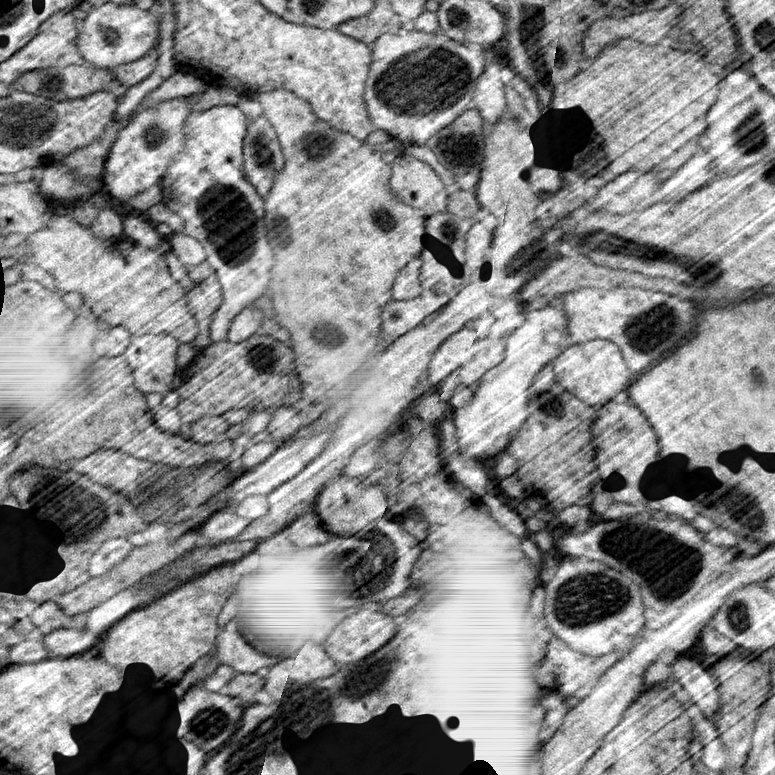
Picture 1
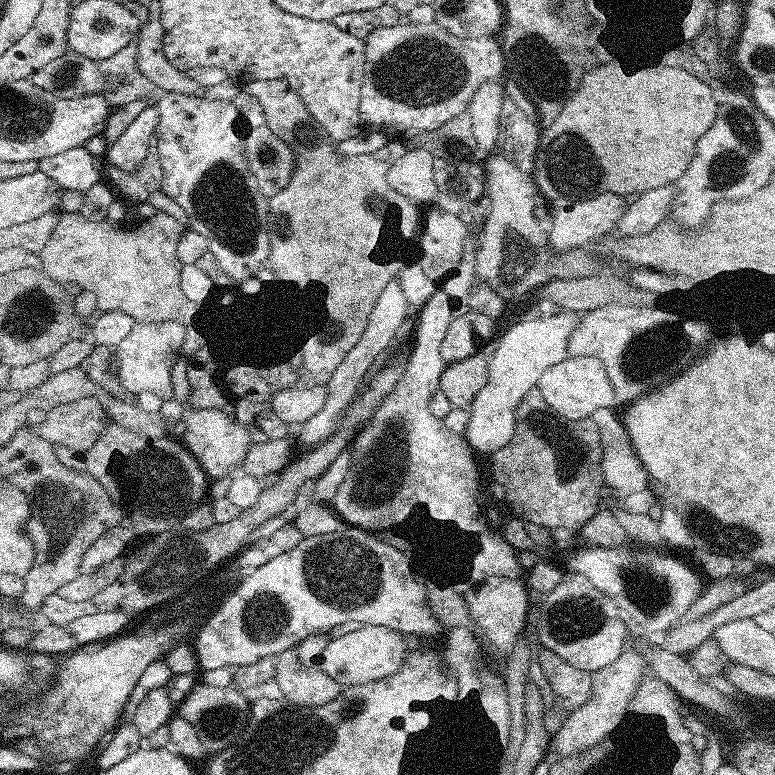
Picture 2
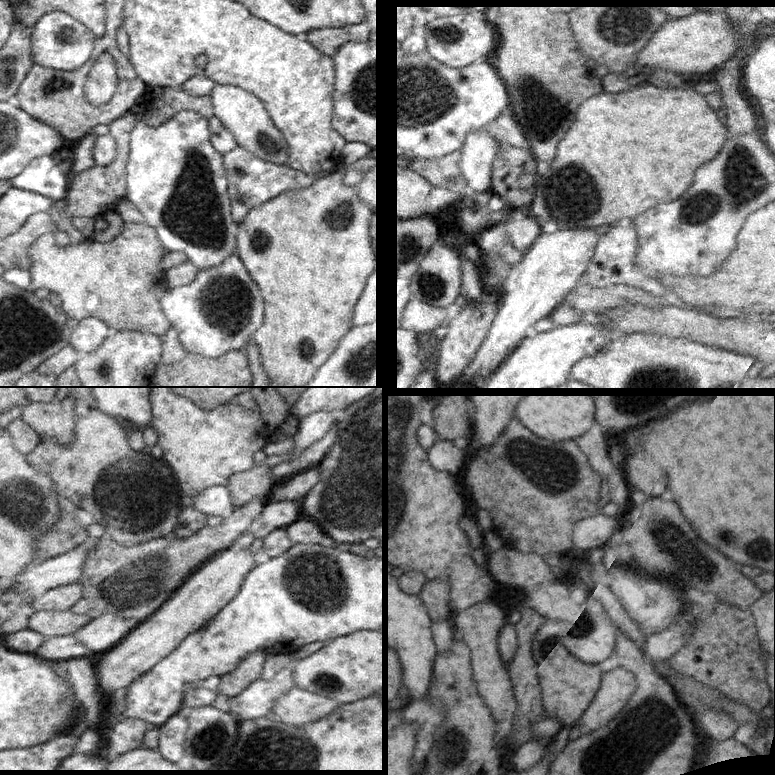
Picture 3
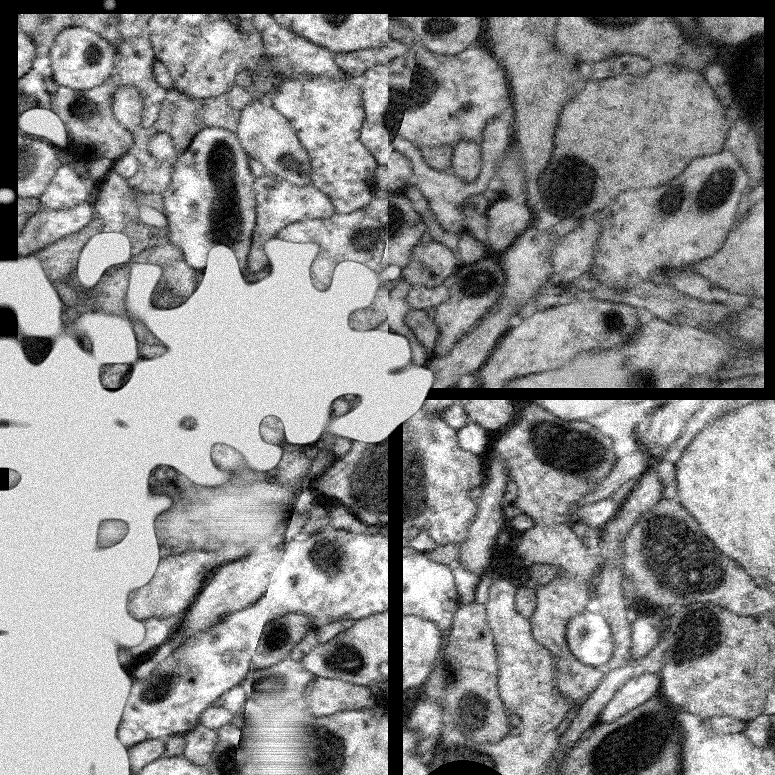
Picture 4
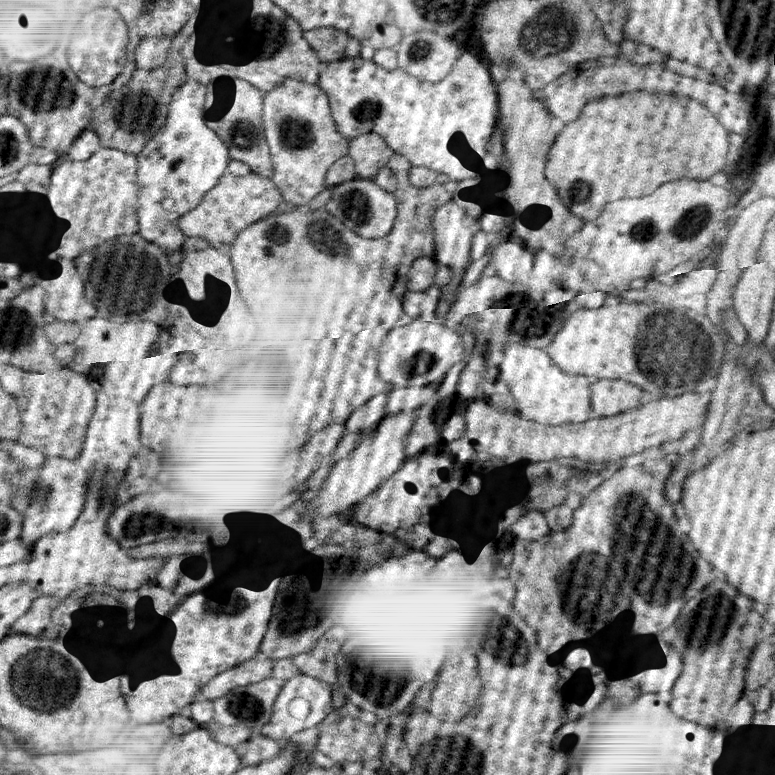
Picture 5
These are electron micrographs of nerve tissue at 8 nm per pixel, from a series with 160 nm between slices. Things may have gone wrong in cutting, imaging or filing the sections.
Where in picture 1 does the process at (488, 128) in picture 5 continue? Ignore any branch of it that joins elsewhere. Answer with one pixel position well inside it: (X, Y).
(418, 83)

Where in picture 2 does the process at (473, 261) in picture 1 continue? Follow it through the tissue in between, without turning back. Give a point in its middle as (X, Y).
(408, 471)

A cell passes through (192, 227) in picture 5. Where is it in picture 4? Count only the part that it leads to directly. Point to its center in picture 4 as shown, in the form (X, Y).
(278, 204)

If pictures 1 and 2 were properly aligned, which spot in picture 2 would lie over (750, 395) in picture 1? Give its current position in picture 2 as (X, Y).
(745, 407)

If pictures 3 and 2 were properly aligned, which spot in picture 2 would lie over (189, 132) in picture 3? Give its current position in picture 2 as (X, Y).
(210, 120)

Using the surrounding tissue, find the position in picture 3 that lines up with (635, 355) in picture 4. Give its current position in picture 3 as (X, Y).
(641, 374)

